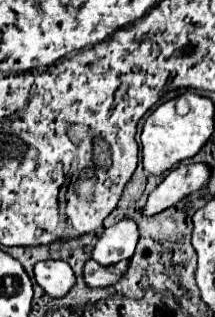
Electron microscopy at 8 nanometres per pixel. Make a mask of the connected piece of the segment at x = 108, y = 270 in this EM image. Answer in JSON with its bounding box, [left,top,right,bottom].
[84,259,128,287]

